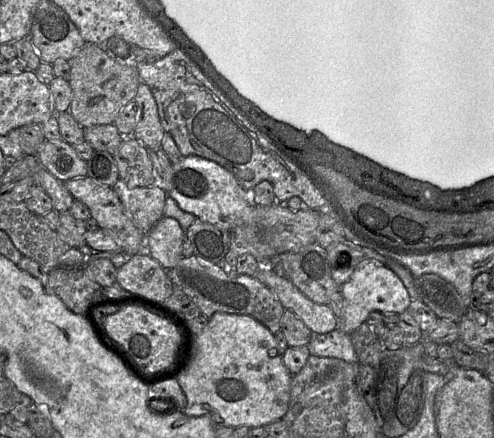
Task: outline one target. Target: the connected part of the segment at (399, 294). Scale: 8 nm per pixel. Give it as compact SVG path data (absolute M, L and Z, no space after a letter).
M378 262L360 264L349 279L340 287L343 297L344 311L338 320L340 331L352 334L364 323L372 311L400 314L408 309L411 298L402 280L387 266Z

